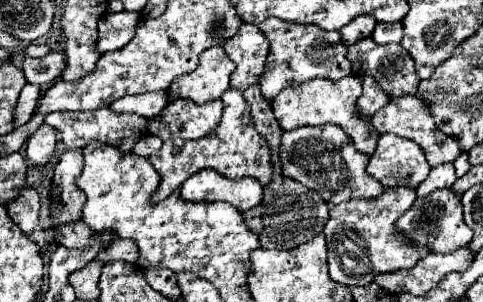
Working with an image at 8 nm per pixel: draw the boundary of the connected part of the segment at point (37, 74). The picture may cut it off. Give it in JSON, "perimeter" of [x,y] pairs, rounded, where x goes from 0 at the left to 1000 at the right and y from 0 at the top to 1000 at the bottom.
{"perimeter":[[[104,172],[91,192],[54,192],[50,199],[50,252],[62,278],[108,278],[124,245],[133,238],[137,205],[133,179],[124,172]]]}

